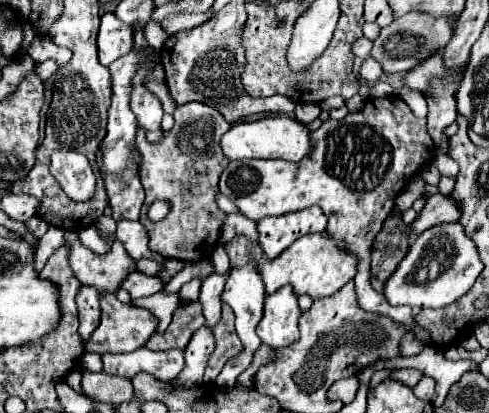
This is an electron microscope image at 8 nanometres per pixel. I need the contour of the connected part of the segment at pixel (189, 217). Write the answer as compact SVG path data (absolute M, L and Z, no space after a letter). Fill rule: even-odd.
M188 103L176 109L174 127L164 133L162 143L148 143L144 131L138 131L138 151L142 155L140 179L146 191L144 211L140 223L146 227L150 237L150 251L178 261L202 261L208 259L216 247L224 213L216 205L218 179L228 159L220 151L220 137L230 129L230 123L214 107L202 103ZM156 199L168 199L172 211L166 219L154 223L146 211Z

